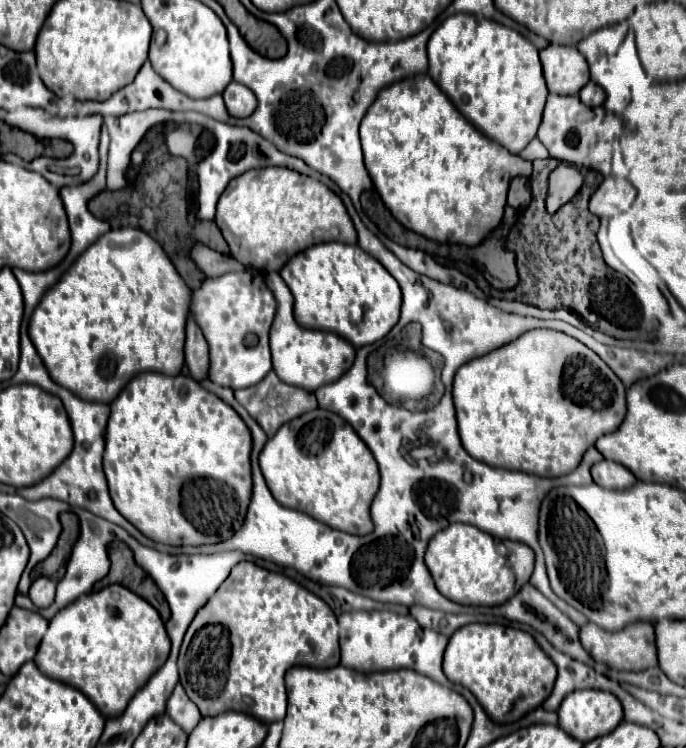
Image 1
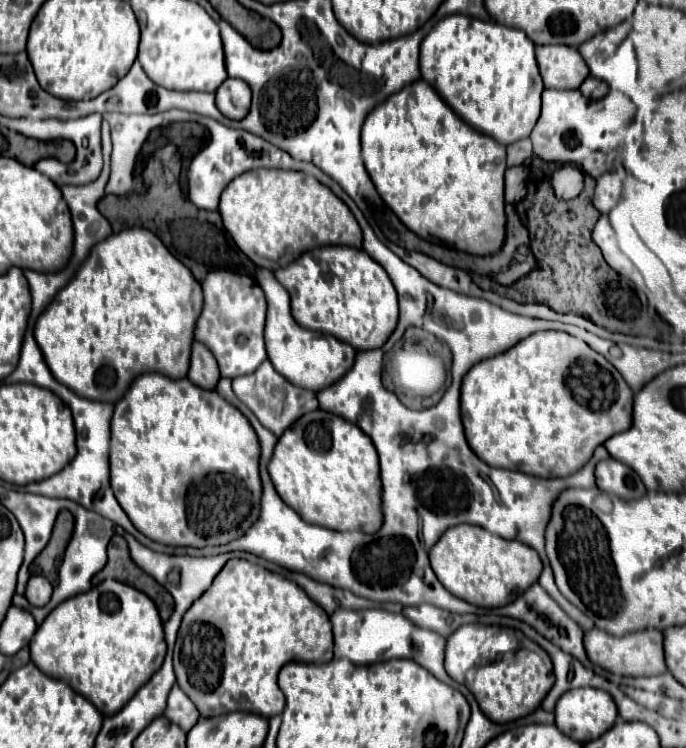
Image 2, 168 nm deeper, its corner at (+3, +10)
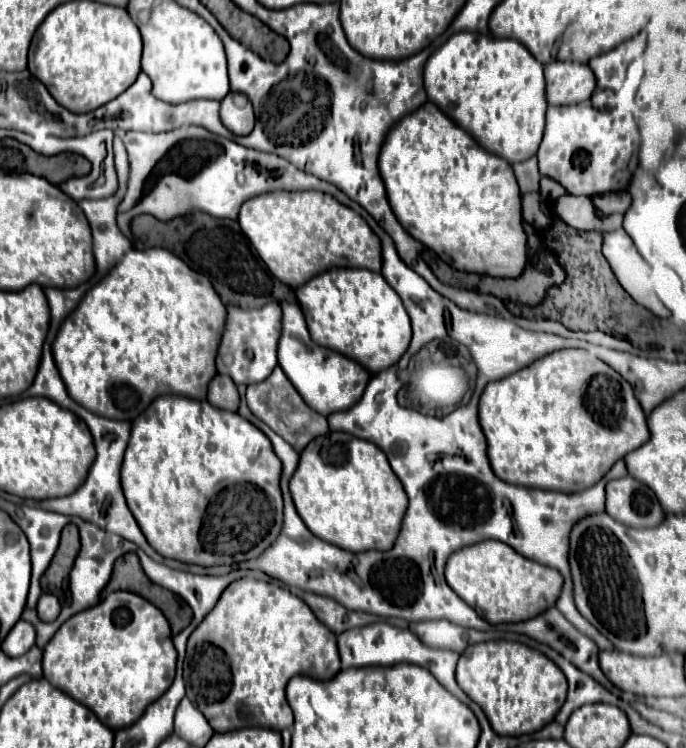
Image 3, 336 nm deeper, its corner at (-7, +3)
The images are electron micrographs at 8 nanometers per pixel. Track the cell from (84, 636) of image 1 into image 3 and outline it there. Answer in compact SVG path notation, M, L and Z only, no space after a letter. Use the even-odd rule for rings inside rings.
M114 591L102 603L72 615L44 647L42 669L44 677L58 689L70 693L82 705L88 705L96 717L112 731L132 725L150 705L156 701L174 681L176 649L170 637L170 625L162 611L144 597L130 591Z

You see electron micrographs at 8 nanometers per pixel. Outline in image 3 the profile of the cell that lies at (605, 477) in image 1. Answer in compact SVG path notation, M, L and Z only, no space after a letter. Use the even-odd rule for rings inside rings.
M630 475L608 481L606 513L630 527L658 525L664 517L654 491Z

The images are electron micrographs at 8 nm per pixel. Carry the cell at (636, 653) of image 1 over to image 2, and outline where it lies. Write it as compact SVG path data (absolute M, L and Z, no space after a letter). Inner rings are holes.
M594 628L584 634L584 648L592 664L618 676L634 676L634 678L660 676L668 670L664 662L664 634L660 630L642 630L636 634L626 634L622 638L616 638Z

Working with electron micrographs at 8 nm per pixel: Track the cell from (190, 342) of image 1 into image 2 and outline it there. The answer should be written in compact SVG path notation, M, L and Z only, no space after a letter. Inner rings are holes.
M194 342L194 346L192 346L192 362L190 362L188 380L204 390L214 390L216 382L220 380L220 370L218 370L216 358L200 342Z

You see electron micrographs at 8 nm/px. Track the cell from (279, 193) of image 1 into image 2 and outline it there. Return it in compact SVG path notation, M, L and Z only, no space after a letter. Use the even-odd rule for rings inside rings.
M252 170L234 178L220 198L220 214L226 230L232 234L236 246L260 268L278 270L300 258L300 254L320 246L352 246L362 248L362 230L350 208L334 196L330 188L320 184L314 176L290 170Z

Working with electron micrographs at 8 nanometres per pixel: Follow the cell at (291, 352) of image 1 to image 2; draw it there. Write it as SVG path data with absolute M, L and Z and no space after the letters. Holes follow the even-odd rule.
M258 268L256 280L266 294L268 314L266 314L266 352L274 370L288 378L292 384L318 392L324 386L332 386L332 382L344 376L356 358L356 350L350 344L336 340L334 336L306 330L302 328L290 314L290 296L280 282L276 282L270 270Z

